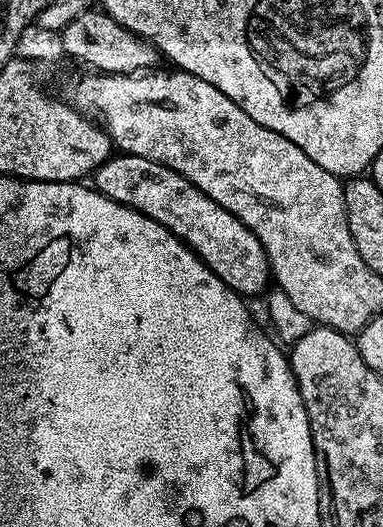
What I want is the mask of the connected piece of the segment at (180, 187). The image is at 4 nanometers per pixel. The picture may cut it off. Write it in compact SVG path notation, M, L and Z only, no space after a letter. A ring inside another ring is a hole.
M131 153L111 155L92 175L93 188L121 205L132 207L148 219L156 219L193 249L199 259L229 289L247 298L265 294L272 281L270 260L256 235L232 211L220 207L216 199L204 195L191 181L166 165Z

